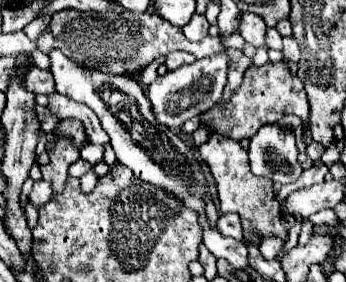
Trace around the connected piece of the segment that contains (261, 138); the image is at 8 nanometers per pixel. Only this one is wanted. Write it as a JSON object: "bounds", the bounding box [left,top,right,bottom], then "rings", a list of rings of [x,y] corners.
{"bounds":[249,125,303,183],"rings":[[[279,125],[261,127],[249,145],[251,171],[259,177],[269,177],[275,183],[293,183],[303,169],[297,161],[297,147],[293,133]]]}

